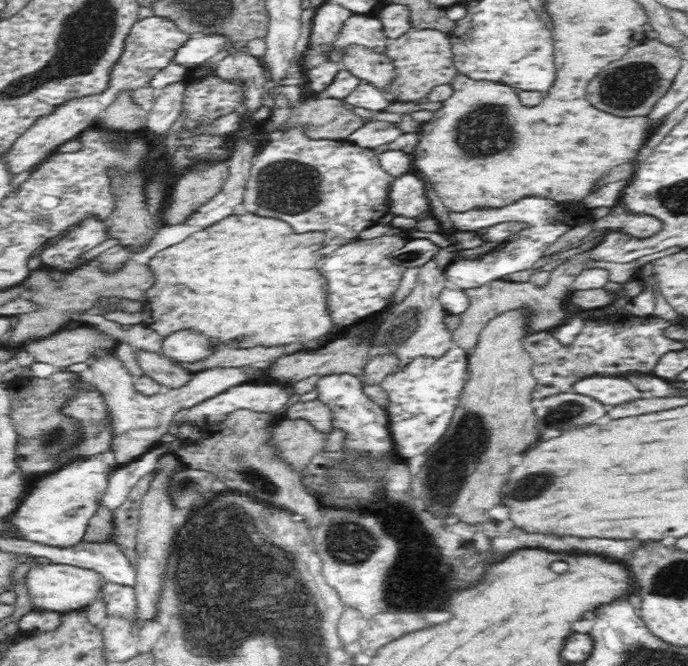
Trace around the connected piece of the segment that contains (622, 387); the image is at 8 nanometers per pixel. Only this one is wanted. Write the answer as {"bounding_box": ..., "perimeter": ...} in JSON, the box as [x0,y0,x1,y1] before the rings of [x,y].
{"bounding_box":[571,375,640,406],"perimeter":[[[596,375],[582,378],[573,384],[571,390],[574,390],[576,394],[590,396],[602,404],[610,404],[610,406],[640,398],[640,392],[622,376]]]}

